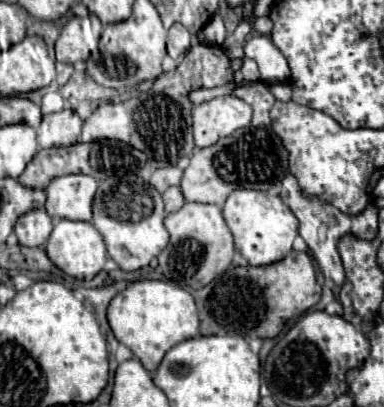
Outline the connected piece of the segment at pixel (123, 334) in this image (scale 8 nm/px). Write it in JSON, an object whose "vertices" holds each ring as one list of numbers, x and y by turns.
{"vertices":[[161,280,131,282,111,300,107,320,115,338,125,344,149,372,159,368,169,348,199,334,199,314,193,296,181,286]]}

